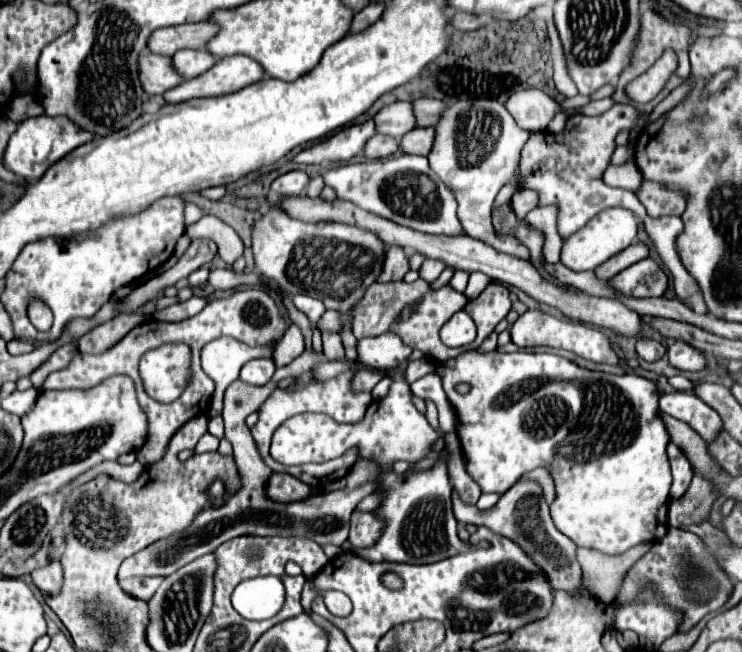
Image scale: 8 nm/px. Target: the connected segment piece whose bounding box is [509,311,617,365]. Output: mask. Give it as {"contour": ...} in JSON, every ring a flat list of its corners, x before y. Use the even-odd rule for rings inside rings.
{"contour":[[527,311,523,313,513,325,511,325,511,341,517,347,537,347,537,345,545,345,545,347,555,347,555,349,565,349,571,351,583,359,595,361,595,363,607,363,607,365,617,365,617,355,607,339,607,335,603,335,599,329,585,325,585,323,573,323,573,321,563,321,557,319,553,315,547,315,543,311]]}

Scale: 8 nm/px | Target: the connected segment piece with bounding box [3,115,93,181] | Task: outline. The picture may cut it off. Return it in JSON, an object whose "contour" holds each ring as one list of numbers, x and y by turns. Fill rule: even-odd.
{"contour":[[49,115,31,117,31,119,25,119,17,127,17,131,11,135,9,145,5,149,3,163,5,163,7,169,17,173,19,177,23,177,27,181,37,181,37,179,43,177,43,173,53,163,57,163,61,157,65,157,75,147,79,147,83,143,89,143,91,139,93,139,93,133,83,131,73,121,69,121,67,117,49,117]]}

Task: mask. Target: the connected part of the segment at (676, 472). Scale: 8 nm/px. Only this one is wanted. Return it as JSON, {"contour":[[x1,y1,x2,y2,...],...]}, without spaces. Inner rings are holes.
{"contour":[[669,443,667,445,667,457,669,457,669,463,671,463,671,473,673,473,671,493,673,495,685,495,685,491,689,489,689,483,693,479,691,465,685,459,683,451,675,443]]}

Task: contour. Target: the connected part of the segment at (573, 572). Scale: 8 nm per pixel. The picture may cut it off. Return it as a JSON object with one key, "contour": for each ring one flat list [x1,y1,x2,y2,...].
{"contour":[[519,481,487,511,479,511,473,505,465,505,457,493,453,493,453,513,457,521,473,523,477,527,487,527,497,535,515,541,529,559,545,573,553,589,565,589,577,593,581,583,581,565,577,561,577,545,565,537,549,517,549,505,543,499,543,491,535,481]]}

